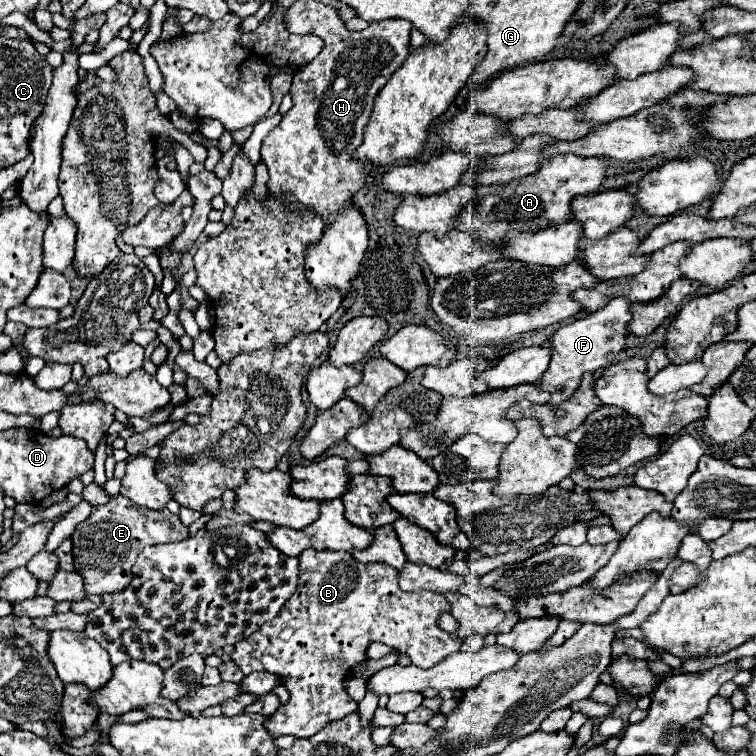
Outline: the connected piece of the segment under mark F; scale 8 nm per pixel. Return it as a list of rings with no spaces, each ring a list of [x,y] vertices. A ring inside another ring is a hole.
[[[613,298],[607,306],[599,308],[597,312],[579,318],[571,324],[565,324],[551,334],[551,364],[543,374],[543,380],[539,382],[539,388],[551,394],[551,406],[557,406],[567,400],[577,390],[585,372],[595,372],[615,360],[615,356],[625,344],[627,322],[631,320],[629,306],[631,302],[627,298]]]

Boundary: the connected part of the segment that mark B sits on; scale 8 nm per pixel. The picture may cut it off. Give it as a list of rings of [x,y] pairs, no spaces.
[[[305,550],[299,556],[299,586],[297,592],[285,602],[285,608],[273,618],[265,622],[261,630],[253,632],[253,636],[237,642],[231,652],[233,662],[243,670],[243,674],[251,672],[271,672],[281,684],[289,690],[289,702],[281,706],[273,716],[265,720],[265,730],[273,736],[295,736],[309,738],[331,720],[345,718],[347,714],[357,710],[357,702],[353,702],[343,688],[343,680],[349,672],[367,660],[367,648],[371,642],[383,642],[389,648],[411,658],[411,664],[417,668],[431,668],[441,662],[447,654],[453,654],[461,648],[461,638],[443,632],[437,626],[437,618],[441,612],[449,612],[449,604],[441,594],[433,592],[401,592],[397,586],[397,570],[387,564],[361,564],[353,560],[349,552],[331,552],[331,550]]]

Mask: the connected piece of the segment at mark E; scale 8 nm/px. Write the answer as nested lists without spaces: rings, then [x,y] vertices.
[[[119,494],[103,506],[93,506],[91,516],[75,526],[71,534],[75,572],[81,574],[81,578],[85,580],[87,594],[121,592],[129,586],[131,566],[135,564],[135,558],[145,546],[179,542],[187,536],[187,526],[183,526],[179,516],[171,514],[167,508],[149,510],[133,504],[129,498]]]

